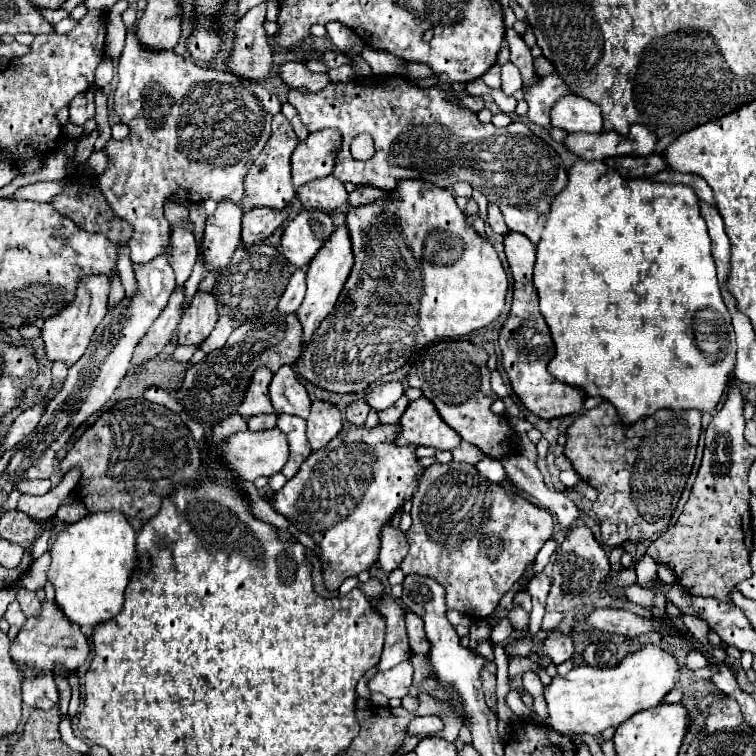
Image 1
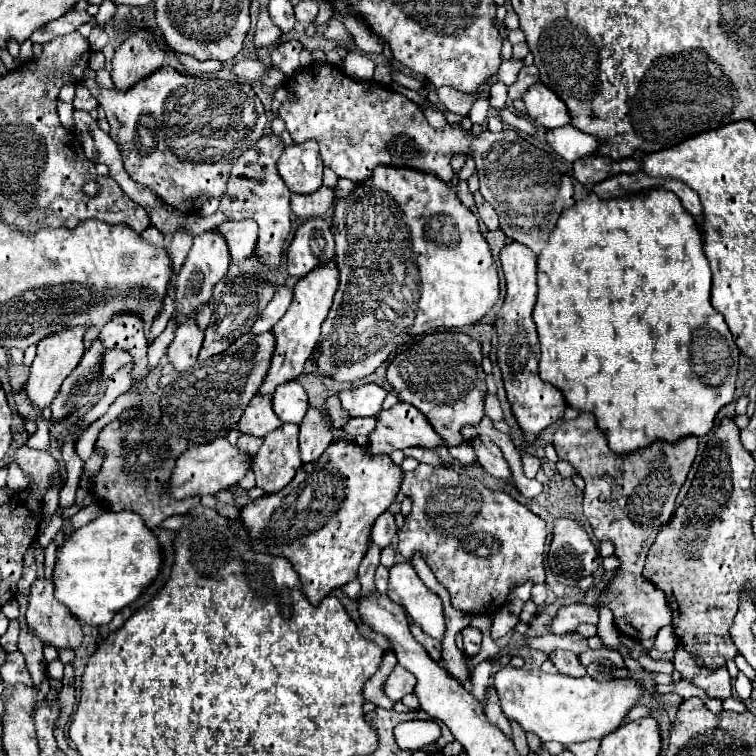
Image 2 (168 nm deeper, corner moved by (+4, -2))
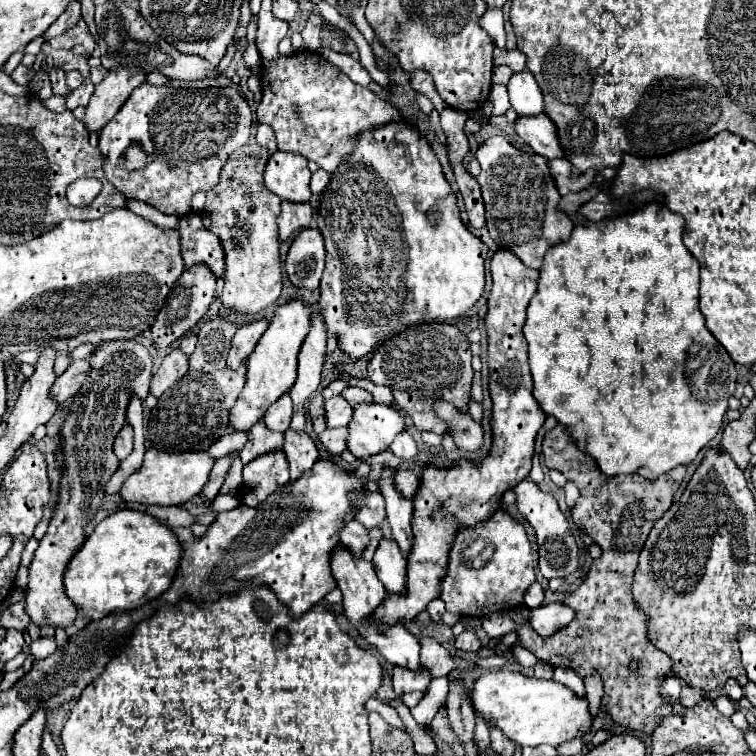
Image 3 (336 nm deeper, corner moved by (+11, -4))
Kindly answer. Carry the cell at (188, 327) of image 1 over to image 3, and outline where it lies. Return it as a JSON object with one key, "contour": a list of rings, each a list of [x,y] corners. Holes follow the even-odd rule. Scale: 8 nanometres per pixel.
{"contour":[[[171,350],[163,358],[159,370],[153,374],[153,378],[151,378],[151,390],[149,392],[155,398],[161,398],[161,394],[167,388],[171,388],[175,382],[179,382],[187,374],[187,362],[189,362],[189,358],[181,350]]]}

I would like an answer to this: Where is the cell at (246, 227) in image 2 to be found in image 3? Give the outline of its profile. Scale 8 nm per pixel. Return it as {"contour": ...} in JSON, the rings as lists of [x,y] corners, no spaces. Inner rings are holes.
{"contour":[[[187,214],[179,222],[181,232],[181,252],[185,260],[185,268],[203,264],[213,270],[215,278],[221,278],[225,268],[225,256],[221,250],[221,242],[215,234],[211,234],[197,214]]]}

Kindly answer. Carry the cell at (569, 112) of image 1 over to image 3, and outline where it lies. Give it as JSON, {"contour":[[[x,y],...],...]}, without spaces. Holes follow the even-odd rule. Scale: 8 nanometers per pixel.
{"contour":[[[529,70],[515,72],[507,82],[511,106],[519,116],[537,116],[543,112],[541,90]]]}

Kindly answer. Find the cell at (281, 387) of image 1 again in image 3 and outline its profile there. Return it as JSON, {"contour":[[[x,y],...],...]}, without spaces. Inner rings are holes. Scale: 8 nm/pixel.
{"contour":[[[283,394],[265,414],[265,426],[269,430],[277,430],[277,432],[285,432],[289,428],[289,422],[291,422],[291,414],[293,414],[293,408],[291,408],[291,396],[289,394]]]}

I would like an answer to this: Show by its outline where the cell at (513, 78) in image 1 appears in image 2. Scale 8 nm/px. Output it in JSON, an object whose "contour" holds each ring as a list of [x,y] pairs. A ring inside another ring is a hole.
{"contour":[[[496,82],[492,84],[492,90],[490,90],[490,106],[496,108],[496,110],[502,110],[506,106],[506,100],[508,100],[508,86],[504,82]]]}

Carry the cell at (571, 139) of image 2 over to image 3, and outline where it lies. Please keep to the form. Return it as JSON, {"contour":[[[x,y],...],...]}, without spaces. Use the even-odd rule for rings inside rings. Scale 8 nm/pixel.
{"contour":[[[525,116],[515,120],[515,134],[525,140],[535,154],[545,158],[561,158],[563,150],[557,140],[555,124],[545,116]]]}

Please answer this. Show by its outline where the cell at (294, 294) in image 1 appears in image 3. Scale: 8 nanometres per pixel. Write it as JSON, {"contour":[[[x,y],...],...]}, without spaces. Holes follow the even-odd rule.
{"contour":[[[255,320],[255,322],[247,322],[245,326],[241,326],[235,336],[233,336],[233,344],[227,356],[227,368],[229,370],[237,370],[253,352],[253,348],[257,346],[261,334],[267,330],[269,322],[267,320]]]}

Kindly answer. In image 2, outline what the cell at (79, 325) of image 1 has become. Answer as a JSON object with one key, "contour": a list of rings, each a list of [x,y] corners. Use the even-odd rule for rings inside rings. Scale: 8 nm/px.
{"contour":[[[66,328],[66,332],[56,332],[52,336],[46,336],[44,340],[40,340],[38,354],[32,362],[30,378],[26,382],[28,398],[38,410],[50,406],[50,402],[58,394],[64,378],[78,366],[82,354],[84,354],[84,332],[86,332],[86,328]]]}

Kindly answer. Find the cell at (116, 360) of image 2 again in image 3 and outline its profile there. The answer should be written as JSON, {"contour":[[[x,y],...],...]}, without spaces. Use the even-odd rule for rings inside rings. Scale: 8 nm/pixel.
{"contour":[[[77,360],[77,362],[71,362],[69,368],[63,372],[63,376],[59,376],[51,388],[51,398],[61,404],[65,402],[67,398],[71,398],[79,388],[81,388],[81,382],[87,378],[87,372],[89,372],[89,362],[87,360]]]}

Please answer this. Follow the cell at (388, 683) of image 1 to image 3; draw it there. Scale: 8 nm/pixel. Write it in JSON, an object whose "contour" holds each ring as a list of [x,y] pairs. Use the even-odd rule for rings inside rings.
{"contour":[[[401,666],[393,668],[393,688],[395,688],[397,696],[403,696],[413,690],[425,692],[429,688],[431,680],[433,680],[433,676],[425,668],[421,668],[421,672],[419,670],[405,670]]]}

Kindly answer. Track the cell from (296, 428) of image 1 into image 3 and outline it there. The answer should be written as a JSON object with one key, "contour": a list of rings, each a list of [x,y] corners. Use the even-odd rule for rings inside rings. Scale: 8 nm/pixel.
{"contour":[[[281,450],[263,454],[243,468],[243,486],[239,490],[239,502],[249,508],[257,508],[269,494],[289,484],[289,466]]]}

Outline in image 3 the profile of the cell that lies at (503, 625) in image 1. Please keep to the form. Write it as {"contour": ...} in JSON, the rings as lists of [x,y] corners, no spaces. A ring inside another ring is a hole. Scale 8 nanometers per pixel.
{"contour":[[[561,424],[545,434],[543,460],[549,470],[559,470],[579,488],[581,496],[571,510],[571,518],[579,528],[587,530],[587,534],[601,546],[603,552],[591,562],[581,586],[563,598],[563,604],[575,610],[575,620],[571,620],[557,634],[542,638],[529,623],[515,624],[507,612],[493,612],[485,616],[483,630],[489,638],[501,638],[515,630],[519,644],[533,652],[537,660],[555,668],[571,668],[581,678],[599,674],[603,678],[601,706],[611,720],[627,732],[651,734],[657,728],[661,716],[669,714],[669,704],[659,698],[659,686],[671,674],[673,660],[649,642],[645,634],[647,618],[633,602],[631,582],[647,534],[653,524],[671,508],[673,496],[683,482],[685,466],[677,466],[655,480],[647,480],[639,474],[633,474],[633,478],[607,478],[599,472],[591,456],[577,450]],[[633,660],[637,662],[637,670],[629,668]]]}

